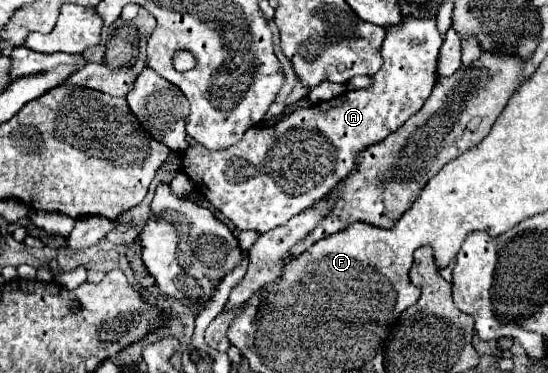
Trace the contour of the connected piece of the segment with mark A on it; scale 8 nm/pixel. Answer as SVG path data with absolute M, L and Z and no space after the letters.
M407 16L399 24L389 26L381 48L383 66L373 76L373 86L345 92L313 108L297 108L295 112L285 114L277 122L277 126L273 124L267 128L249 128L239 144L225 150L211 152L205 150L205 146L201 144L189 146L181 154L183 172L191 178L197 190L201 190L209 204L227 220L231 220L237 230L255 230L263 234L289 222L289 218L309 208L319 198L325 198L339 184L339 180L343 180L349 170L353 170L355 156L357 152L361 152L361 148L385 140L391 132L405 124L407 118L411 118L429 98L437 82L437 56L443 44L443 38L437 34L435 24L437 22L433 18L417 20L413 16Z

